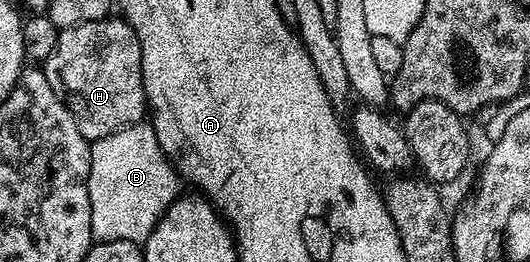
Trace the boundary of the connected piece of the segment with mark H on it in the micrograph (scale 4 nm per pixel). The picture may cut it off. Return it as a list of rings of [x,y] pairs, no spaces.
[[[124,19],[117,20],[89,21],[74,29],[61,30],[52,55],[48,55],[48,59],[44,62],[48,83],[52,86],[60,86],[69,104],[70,112],[73,113],[80,127],[80,135],[84,135],[91,143],[129,125],[139,124],[148,113],[146,104],[148,85],[142,71],[140,39],[136,39],[136,31],[132,31],[132,27]]]

